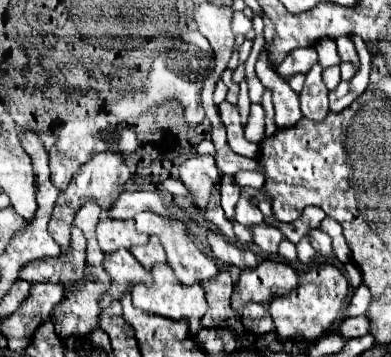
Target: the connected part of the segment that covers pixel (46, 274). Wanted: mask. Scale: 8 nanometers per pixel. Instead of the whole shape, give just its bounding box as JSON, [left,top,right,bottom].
[20,226,86,288]

